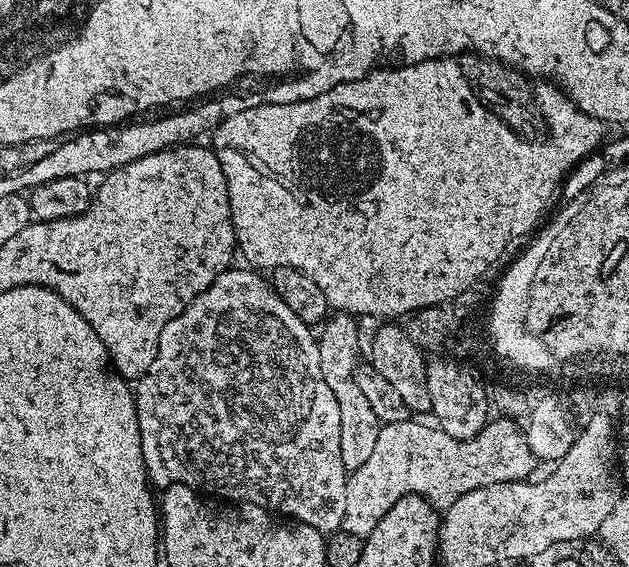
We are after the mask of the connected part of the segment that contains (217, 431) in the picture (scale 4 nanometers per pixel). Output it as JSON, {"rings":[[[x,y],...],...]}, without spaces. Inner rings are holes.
{"rings":[[[242,267],[228,270],[217,275],[215,281],[203,291],[179,315],[159,333],[159,353],[151,361],[151,369],[142,379],[136,380],[135,398],[137,401],[137,420],[143,445],[143,461],[149,473],[149,482],[154,488],[164,489],[173,483],[185,483],[209,497],[220,497],[225,501],[258,503],[270,513],[311,525],[322,533],[341,530],[343,509],[347,509],[347,481],[349,475],[343,465],[343,453],[339,447],[339,405],[335,403],[335,393],[327,389],[323,381],[323,369],[319,365],[318,340],[311,332],[310,324],[299,321],[275,293],[272,284],[260,276],[260,272]]]}

